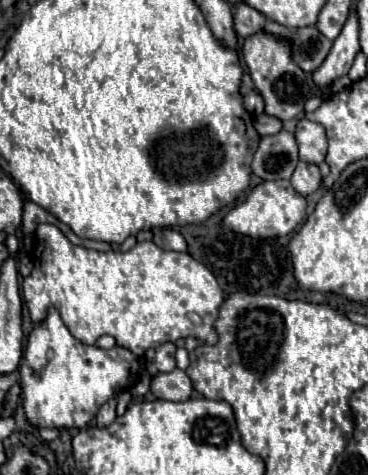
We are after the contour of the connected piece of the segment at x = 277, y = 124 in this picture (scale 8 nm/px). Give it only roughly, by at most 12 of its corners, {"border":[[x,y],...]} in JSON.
{"border":[[260,114],[254,128],[260,136],[276,134],[282,122],[274,116]]}

